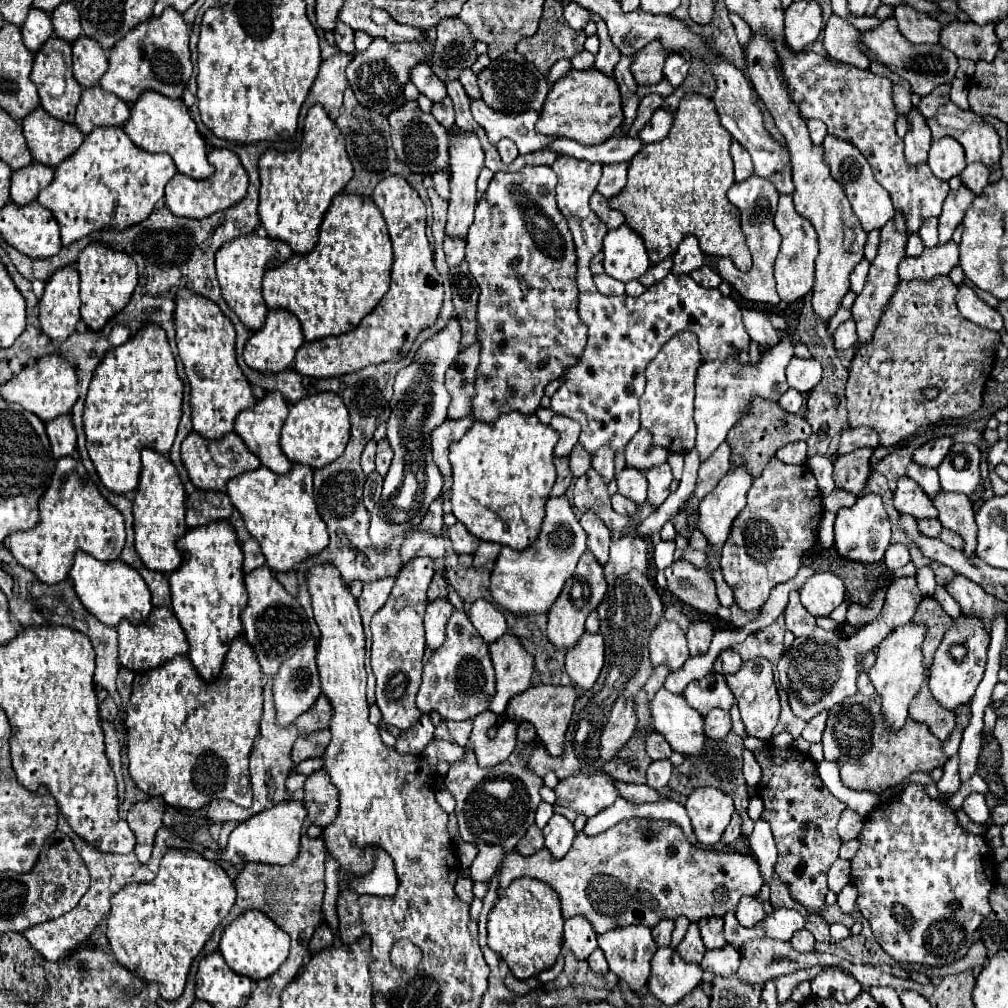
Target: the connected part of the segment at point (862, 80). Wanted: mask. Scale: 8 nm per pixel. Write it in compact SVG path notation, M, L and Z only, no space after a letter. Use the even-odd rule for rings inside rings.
M785 44L777 46L777 52L783 60L781 66L789 94L799 106L801 116L805 120L823 120L831 136L847 140L861 150L871 164L877 182L891 194L895 210L905 214L909 232L917 232L925 218L939 216L943 200L949 194L949 184L935 178L927 164L919 164L915 168L907 166L903 140L895 132L897 112L891 100L891 80L815 52L795 54Z

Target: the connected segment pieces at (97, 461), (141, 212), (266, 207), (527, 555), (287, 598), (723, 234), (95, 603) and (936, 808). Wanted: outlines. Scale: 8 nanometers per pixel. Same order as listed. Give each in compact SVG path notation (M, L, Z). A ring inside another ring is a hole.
M147 324L131 340L127 340L117 348L111 348L105 354L105 358L101 360L101 364L93 374L89 394L85 400L83 428L87 436L87 452L105 488L111 490L113 494L133 492L139 484L141 450L151 448L159 450L161 454L167 454L173 446L181 414L183 414L183 382L177 374L175 358L167 342L165 330L161 330L157 324Z
M115 126L97 128L85 136L81 148L55 168L55 180L37 202L51 210L61 228L61 244L69 246L97 230L127 230L143 222L163 198L167 182L177 174L169 154L151 154L135 146Z
M313 106L307 112L307 118L305 136L294 152L267 150L259 158L261 226L269 238L287 242L297 254L313 250L319 236L319 224L323 222L333 196L341 194L347 182L353 178L353 166L345 150L345 138L341 130L329 120L323 106Z
M551 496L539 538L521 552L503 546L491 574L493 600L515 614L545 614L561 594L565 580L573 576L577 560L587 550L585 542L587 534L575 518L567 496Z
M259 566L257 570L245 574L245 586L249 592L249 602L245 610L241 612L243 622L243 636L251 644L251 648L257 654L257 660L261 664L261 670L269 676L275 676L281 662L295 654L311 636L311 628L305 616L305 610L301 608L299 600L293 598L275 578L275 574L269 570L269 566Z
M689 94L681 100L675 112L675 120L673 120L669 136L661 142L645 144L641 152L633 156L633 160L629 162L627 184L621 190L621 194L609 200L609 206L621 210L625 214L625 224L645 240L645 248L647 248L651 264L657 264L663 258L675 254L679 242L685 236L693 234L699 238L703 254L717 256L717 258L731 258L739 270L751 268L751 254L745 242L745 234L741 232L739 210L733 208L731 202L727 202L727 190L735 182L733 160L729 154L731 142L733 138L721 126L713 100L701 94Z
M77 552L69 576L73 580L73 588L75 588L81 604L105 626L115 628L121 620L141 624L149 618L149 614L153 610L153 604L149 598L149 588L145 586L145 580L141 580L141 574L137 574L137 570L133 570L131 566L121 564L119 560L99 562L85 552Z
M907 784L891 802L881 802L865 820L861 846L851 860L851 882L859 892L857 908L869 920L875 940L897 962L943 966L961 960L973 944L973 932L989 914L989 892L997 876L985 838L961 828L955 812L927 796L923 784Z

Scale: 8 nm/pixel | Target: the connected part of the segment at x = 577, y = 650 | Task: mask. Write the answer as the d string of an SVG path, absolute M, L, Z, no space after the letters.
M585 630L585 634L581 634L581 638L577 640L577 646L573 646L573 650L567 650L565 654L565 668L571 676L571 682L583 692L589 690L599 678L603 658L605 648L601 634L591 634Z

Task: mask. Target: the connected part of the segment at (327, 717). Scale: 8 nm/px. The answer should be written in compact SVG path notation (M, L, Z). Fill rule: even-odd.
M321 692L317 702L313 704L313 710L307 710L305 714L301 714L301 718L297 718L295 724L301 734L311 734L315 730L325 730L331 722L331 716L333 716L333 708L329 706L329 700Z

